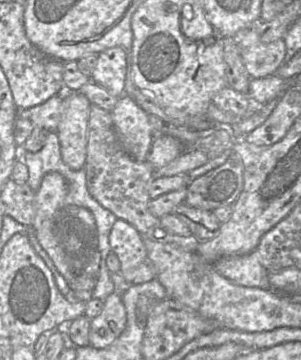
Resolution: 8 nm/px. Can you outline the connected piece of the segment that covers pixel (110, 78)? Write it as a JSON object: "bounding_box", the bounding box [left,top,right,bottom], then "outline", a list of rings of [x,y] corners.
{"bounding_box":[91,47,127,97],"outline":[[[122,47],[101,52],[91,74],[91,81],[105,88],[111,95],[121,97],[125,92],[127,53]]]}

